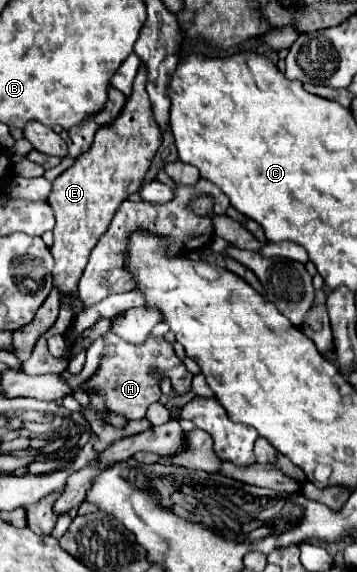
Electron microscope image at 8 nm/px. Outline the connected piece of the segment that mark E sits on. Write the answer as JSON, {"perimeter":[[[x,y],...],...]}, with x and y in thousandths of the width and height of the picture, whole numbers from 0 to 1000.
{"perimeter":[[[403,110],[387,121],[387,131],[375,138],[370,149],[370,163],[353,170],[353,184],[342,187],[336,201],[314,208],[314,215],[280,222],[269,229],[269,240],[258,247],[258,260],[235,264],[235,271],[218,271],[207,278],[207,288],[196,295],[185,295],[168,309],[157,309],[157,316],[146,320],[146,337],[134,344],[134,355],[151,369],[157,379],[157,397],[151,397],[151,428],[140,432],[146,449],[157,456],[151,463],[151,498],[168,505],[168,512],[196,512],[213,516],[213,502],[218,502],[218,488],[246,460],[246,446],[263,435],[269,421],[280,418],[280,411],[297,404],[303,390],[314,386],[314,376],[325,372],[331,358],[353,348],[353,341],[381,337],[398,323],[398,313],[409,306],[409,295],[431,274],[431,267],[443,264],[448,250],[454,250],[454,229],[426,201],[426,184],[409,163],[409,117]]]}

